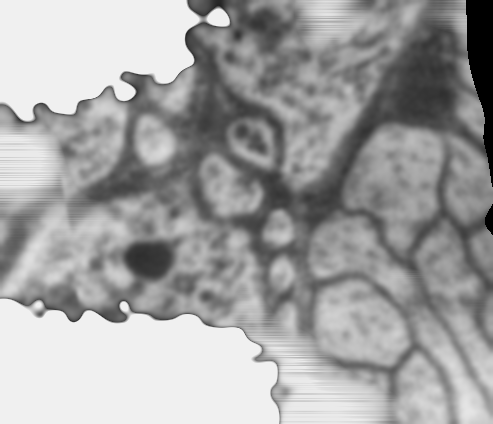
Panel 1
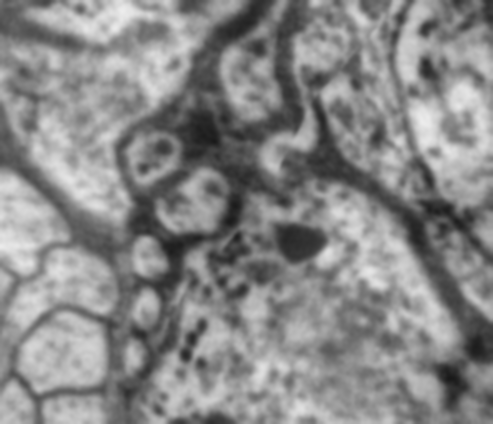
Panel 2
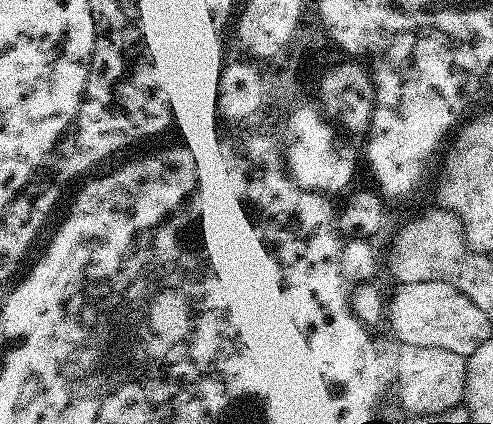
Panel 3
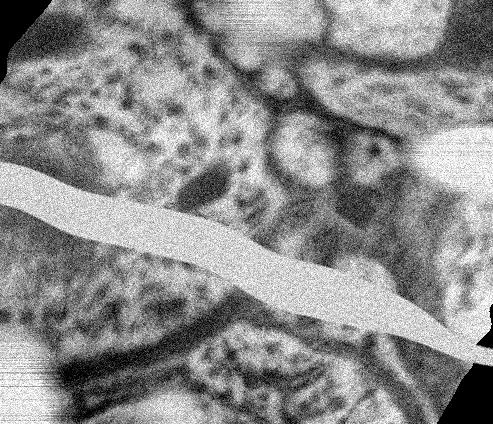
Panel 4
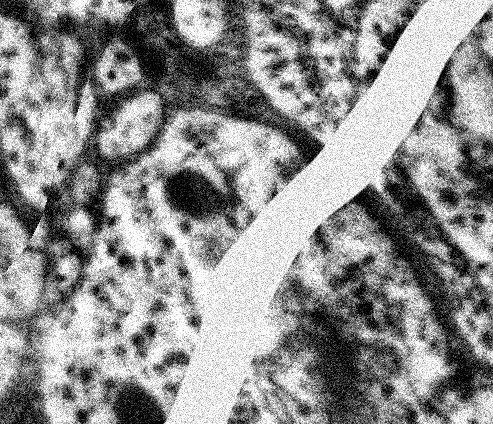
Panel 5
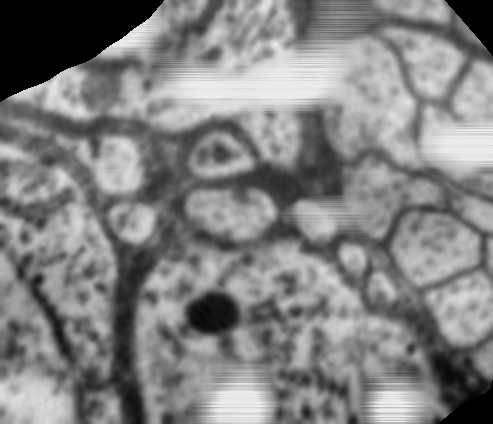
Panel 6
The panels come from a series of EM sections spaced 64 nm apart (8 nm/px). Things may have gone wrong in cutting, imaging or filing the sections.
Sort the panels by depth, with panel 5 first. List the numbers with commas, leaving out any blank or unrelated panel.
5, 4, 3, 2, 1, 6

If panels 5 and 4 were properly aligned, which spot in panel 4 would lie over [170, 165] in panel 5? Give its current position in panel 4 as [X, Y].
[242, 173]

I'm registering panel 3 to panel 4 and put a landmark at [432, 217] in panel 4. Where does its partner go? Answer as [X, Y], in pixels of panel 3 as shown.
[351, 5]

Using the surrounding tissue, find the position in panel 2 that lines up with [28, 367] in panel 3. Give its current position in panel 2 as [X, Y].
[429, 397]

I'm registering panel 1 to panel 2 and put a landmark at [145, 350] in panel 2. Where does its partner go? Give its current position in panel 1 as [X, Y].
[278, 311]

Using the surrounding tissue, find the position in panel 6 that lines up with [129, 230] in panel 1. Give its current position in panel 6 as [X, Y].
[173, 301]

